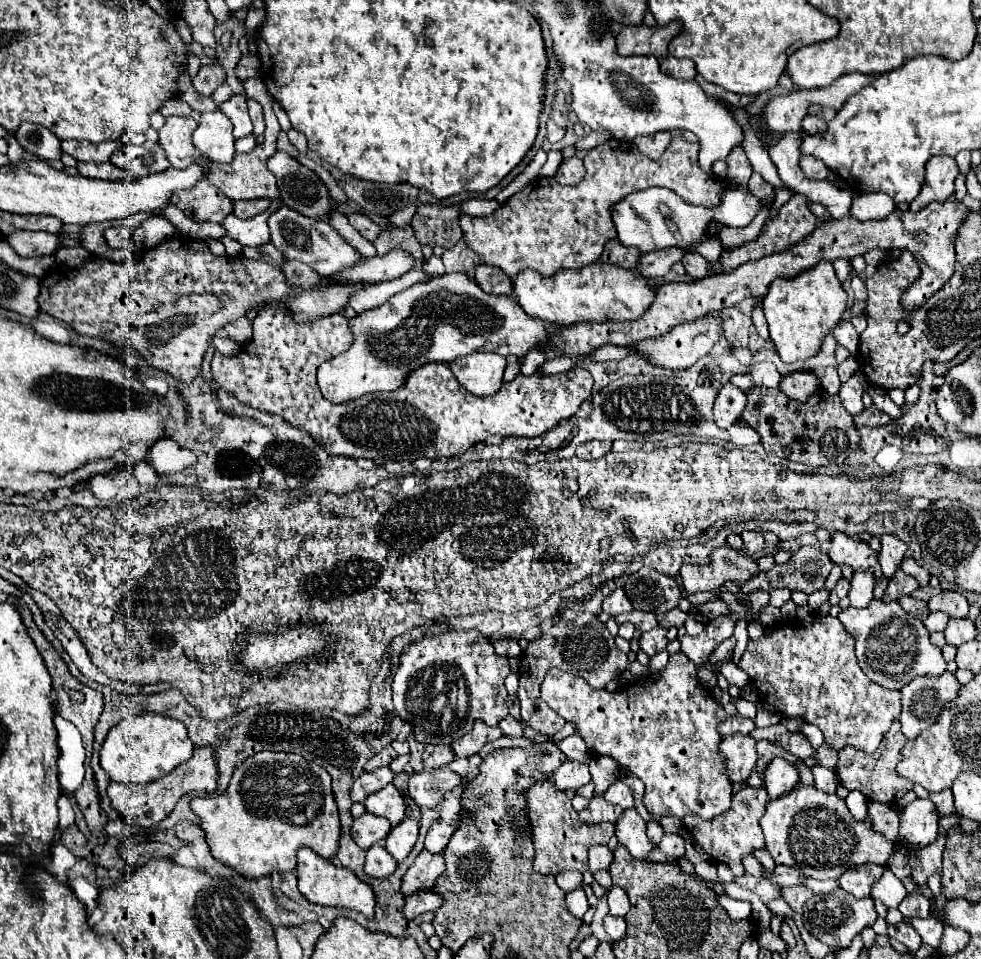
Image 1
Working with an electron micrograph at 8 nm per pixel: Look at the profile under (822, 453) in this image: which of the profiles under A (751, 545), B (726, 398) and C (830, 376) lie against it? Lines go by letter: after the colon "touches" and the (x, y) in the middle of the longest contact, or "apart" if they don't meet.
A: apart
B: touches (744, 407)
C: touches (827, 391)

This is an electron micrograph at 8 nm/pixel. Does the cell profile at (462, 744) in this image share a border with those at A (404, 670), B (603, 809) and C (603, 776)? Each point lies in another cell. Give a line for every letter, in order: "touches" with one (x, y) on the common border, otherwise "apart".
A: touches (472, 727)
B: apart
C: apart

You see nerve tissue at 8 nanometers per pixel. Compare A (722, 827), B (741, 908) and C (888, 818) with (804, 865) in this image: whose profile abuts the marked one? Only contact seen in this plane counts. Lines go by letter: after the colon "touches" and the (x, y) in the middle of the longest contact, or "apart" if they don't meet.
A: touches (759, 824)
B: apart
C: touches (880, 831)

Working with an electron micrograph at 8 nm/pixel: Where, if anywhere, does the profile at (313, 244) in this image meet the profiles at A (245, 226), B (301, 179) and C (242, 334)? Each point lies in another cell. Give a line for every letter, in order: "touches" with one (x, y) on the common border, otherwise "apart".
A: touches (267, 220)
B: touches (302, 213)
C: apart

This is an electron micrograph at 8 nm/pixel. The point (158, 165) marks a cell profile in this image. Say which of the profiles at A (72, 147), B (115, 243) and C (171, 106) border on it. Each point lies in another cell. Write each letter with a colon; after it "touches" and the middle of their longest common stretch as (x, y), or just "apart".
A: touches (114, 151)
B: apart
C: apart

